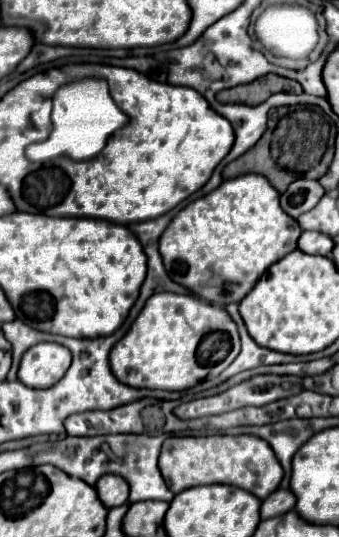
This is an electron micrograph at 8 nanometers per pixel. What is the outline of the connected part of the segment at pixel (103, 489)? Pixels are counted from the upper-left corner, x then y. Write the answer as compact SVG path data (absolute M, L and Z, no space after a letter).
M104 474L96 482L96 492L98 492L98 498L102 500L102 504L106 504L106 508L114 508L118 504L128 502L130 484L118 474Z

